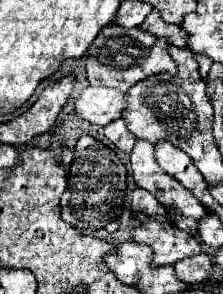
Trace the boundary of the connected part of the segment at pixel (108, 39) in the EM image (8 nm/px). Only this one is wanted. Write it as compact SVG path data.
M111 24L99 32L95 42L89 46L89 60L87 60L87 74L91 86L105 86L115 88L119 92L131 90L135 82L149 78L151 74L175 74L175 60L169 54L169 42L165 38L155 38L139 28L123 28L119 24Z

